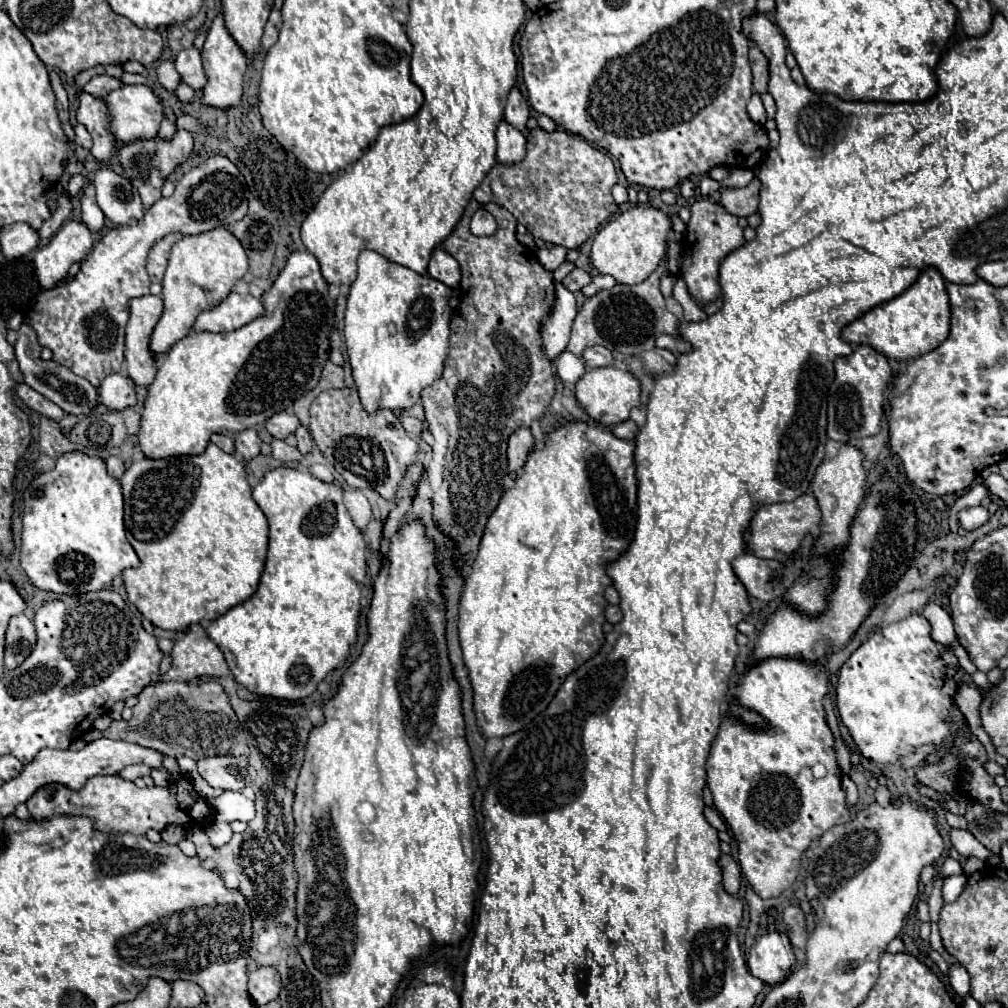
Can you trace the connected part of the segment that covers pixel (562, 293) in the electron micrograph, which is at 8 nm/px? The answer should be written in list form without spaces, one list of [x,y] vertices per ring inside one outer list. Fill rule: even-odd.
[[[556,284],[556,304],[542,326],[544,350],[550,358],[556,358],[562,350],[566,350],[570,328],[576,318],[576,298],[562,284]]]

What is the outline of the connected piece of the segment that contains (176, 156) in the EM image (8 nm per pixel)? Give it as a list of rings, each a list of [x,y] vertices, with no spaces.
[[[178,130],[178,132],[174,134],[174,138],[168,140],[168,142],[162,142],[162,140],[158,140],[158,138],[130,142],[130,144],[126,144],[124,148],[120,148],[120,150],[116,152],[116,156],[118,156],[120,164],[124,166],[128,180],[130,180],[130,182],[136,186],[136,190],[140,192],[140,198],[142,198],[144,208],[150,208],[150,206],[160,198],[162,184],[168,180],[168,176],[174,172],[174,168],[186,160],[186,156],[188,156],[190,152],[192,152],[192,134],[186,132],[186,130]]]

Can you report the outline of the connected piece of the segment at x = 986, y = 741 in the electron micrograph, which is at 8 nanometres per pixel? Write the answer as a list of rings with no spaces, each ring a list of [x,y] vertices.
[[[964,684],[964,686],[956,692],[954,702],[956,702],[956,706],[960,708],[960,712],[964,714],[964,718],[968,720],[968,724],[970,724],[972,732],[974,732],[974,734],[978,736],[978,740],[986,746],[988,758],[992,758],[992,760],[996,760],[998,764],[1006,766],[1006,758],[1004,758],[1002,754],[998,754],[998,752],[996,752],[996,748],[994,748],[994,744],[992,744],[990,736],[988,736],[988,734],[986,734],[986,730],[982,728],[980,712],[978,712],[978,706],[980,706],[980,702],[982,702],[982,694],[978,692],[978,688],[976,688],[974,684]]]

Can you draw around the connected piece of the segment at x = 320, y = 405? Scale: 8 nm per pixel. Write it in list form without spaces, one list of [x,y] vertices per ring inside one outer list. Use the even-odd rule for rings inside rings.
[[[326,390],[310,406],[310,432],[324,458],[342,474],[352,488],[376,490],[392,500],[408,468],[418,460],[420,444],[404,428],[392,410],[368,414],[356,390]]]

